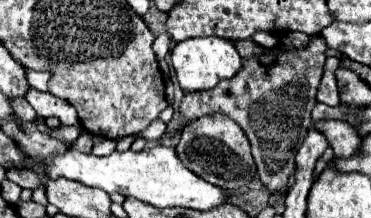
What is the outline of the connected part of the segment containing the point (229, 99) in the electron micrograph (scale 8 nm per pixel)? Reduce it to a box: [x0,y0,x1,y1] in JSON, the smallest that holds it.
[180,36,326,198]

